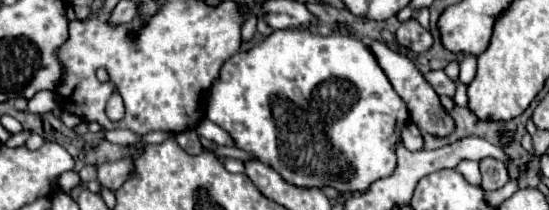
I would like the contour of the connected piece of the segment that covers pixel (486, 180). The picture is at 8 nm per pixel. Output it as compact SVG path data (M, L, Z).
M482 159L480 161L480 171L482 171L482 187L484 189L500 189L508 183L508 171L502 161L498 159Z

